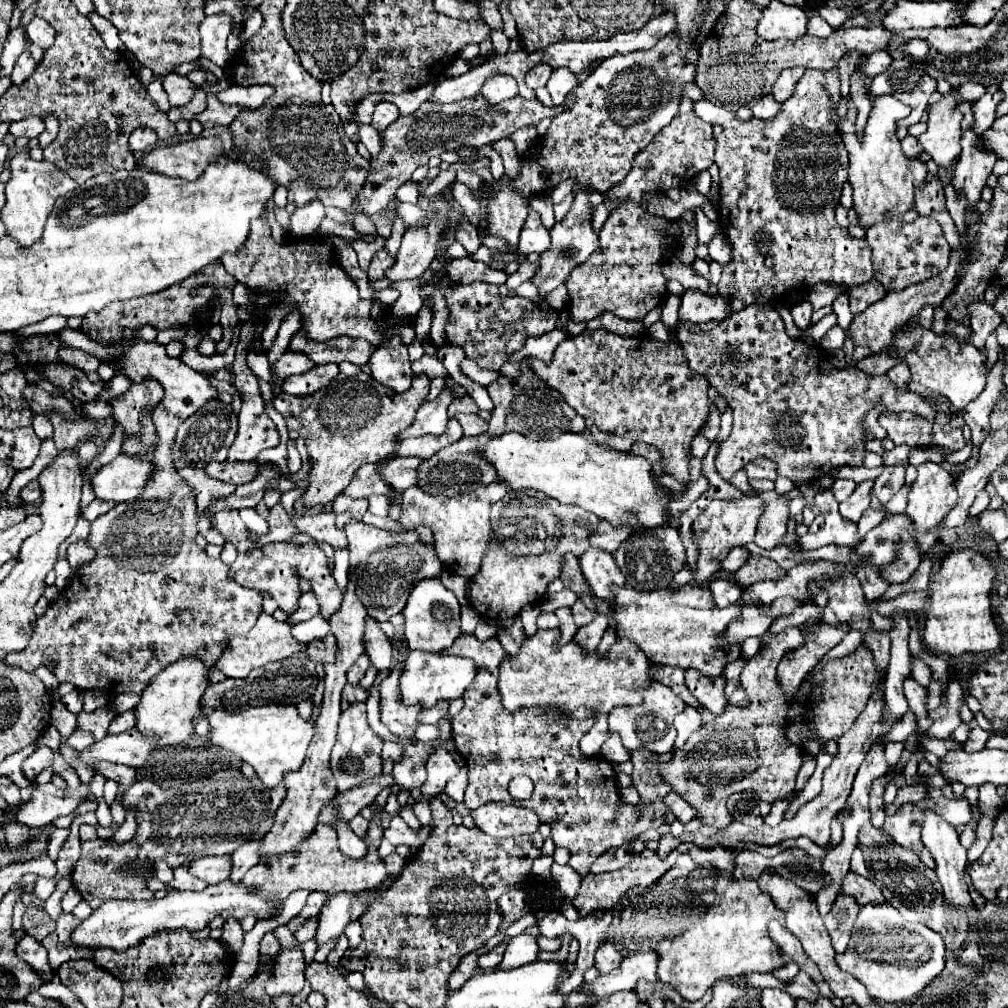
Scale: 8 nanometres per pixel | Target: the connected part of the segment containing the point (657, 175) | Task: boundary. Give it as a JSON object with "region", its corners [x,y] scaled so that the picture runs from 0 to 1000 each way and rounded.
{"region":[[[688,110],[680,114],[670,114],[668,120],[660,128],[656,128],[656,132],[652,132],[652,136],[642,144],[642,148],[632,152],[620,180],[616,180],[616,184],[610,184],[604,189],[604,197],[624,195],[636,199],[636,191],[640,189],[662,189],[666,186],[680,186],[689,178],[693,170],[705,166],[707,148],[707,124],[689,116]]]}

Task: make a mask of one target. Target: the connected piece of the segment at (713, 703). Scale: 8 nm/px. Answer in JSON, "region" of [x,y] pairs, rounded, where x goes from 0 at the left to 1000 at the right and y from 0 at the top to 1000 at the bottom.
{"region":[[[691,664],[680,666],[680,680],[688,688],[688,691],[695,697],[697,703],[705,705],[707,709],[715,709],[719,705],[721,691],[717,688],[719,672],[699,672]]]}

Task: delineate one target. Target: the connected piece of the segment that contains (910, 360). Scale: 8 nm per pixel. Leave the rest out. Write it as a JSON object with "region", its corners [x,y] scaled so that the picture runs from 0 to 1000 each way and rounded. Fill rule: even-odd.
{"region":[[[898,322],[892,326],[884,346],[882,346],[882,352],[888,350],[888,356],[892,360],[898,360],[904,368],[904,376],[902,376],[902,388],[908,388],[916,394],[928,394],[928,390],[932,392],[938,392],[943,400],[943,412],[947,412],[949,408],[953,408],[961,398],[965,398],[975,382],[977,382],[977,370],[975,370],[975,362],[977,362],[977,354],[975,350],[965,342],[965,340],[951,340],[949,336],[945,334],[939,334],[939,332],[928,332],[924,326],[916,326],[914,322]]]}

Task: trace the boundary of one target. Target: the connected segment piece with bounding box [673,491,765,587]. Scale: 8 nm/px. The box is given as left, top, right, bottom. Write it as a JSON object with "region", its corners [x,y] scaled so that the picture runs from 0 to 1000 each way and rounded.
{"region":[[[751,487],[737,489],[733,495],[727,495],[727,497],[715,497],[715,495],[705,497],[705,501],[688,519],[689,539],[693,541],[691,568],[686,568],[686,564],[680,561],[680,564],[676,564],[676,568],[670,568],[668,582],[676,582],[676,580],[682,580],[682,578],[695,580],[697,576],[707,572],[715,564],[711,557],[715,557],[723,549],[725,543],[739,541],[739,539],[747,537],[749,525],[751,525],[751,517],[753,517],[757,507],[759,507],[759,497],[753,493]]]}

